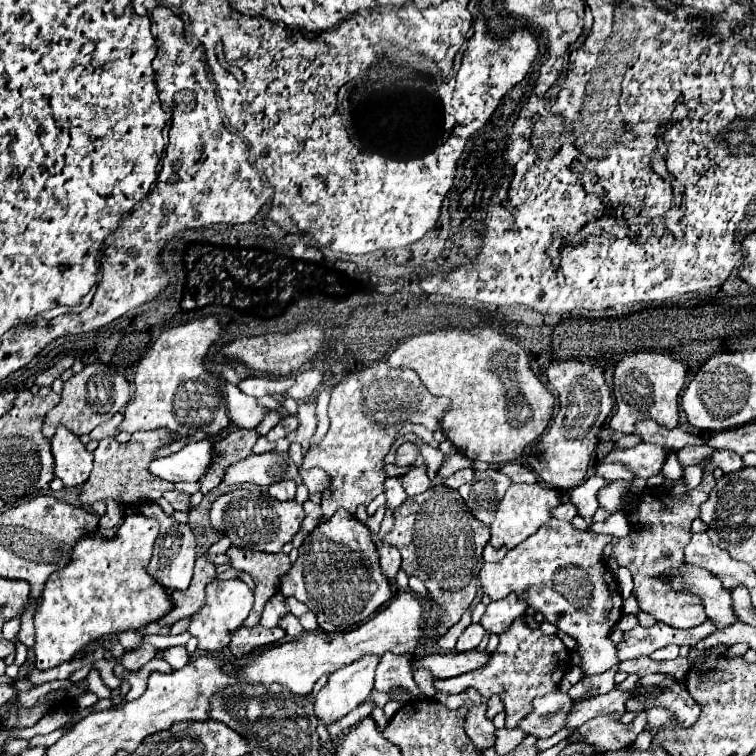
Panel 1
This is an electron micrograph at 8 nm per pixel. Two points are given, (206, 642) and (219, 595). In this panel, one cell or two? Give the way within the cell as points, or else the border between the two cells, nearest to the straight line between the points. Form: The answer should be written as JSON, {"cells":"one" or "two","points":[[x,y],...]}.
{"cells":"one","points":[[214,638]]}

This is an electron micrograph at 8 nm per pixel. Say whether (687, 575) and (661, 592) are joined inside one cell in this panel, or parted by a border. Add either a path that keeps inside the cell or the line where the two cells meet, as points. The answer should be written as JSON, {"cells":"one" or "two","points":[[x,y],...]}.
{"cells":"two","points":[[685,562],[681,564],[679,569],[672,570],[672,576],[668,579],[668,584],[671,584],[672,588],[676,590],[687,590],[695,594]]}

